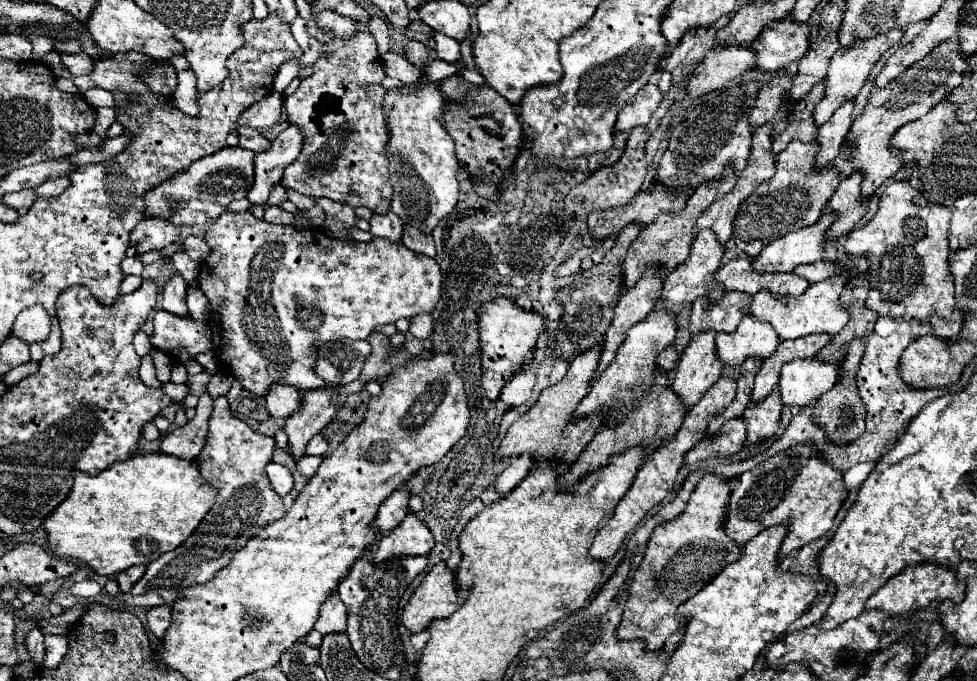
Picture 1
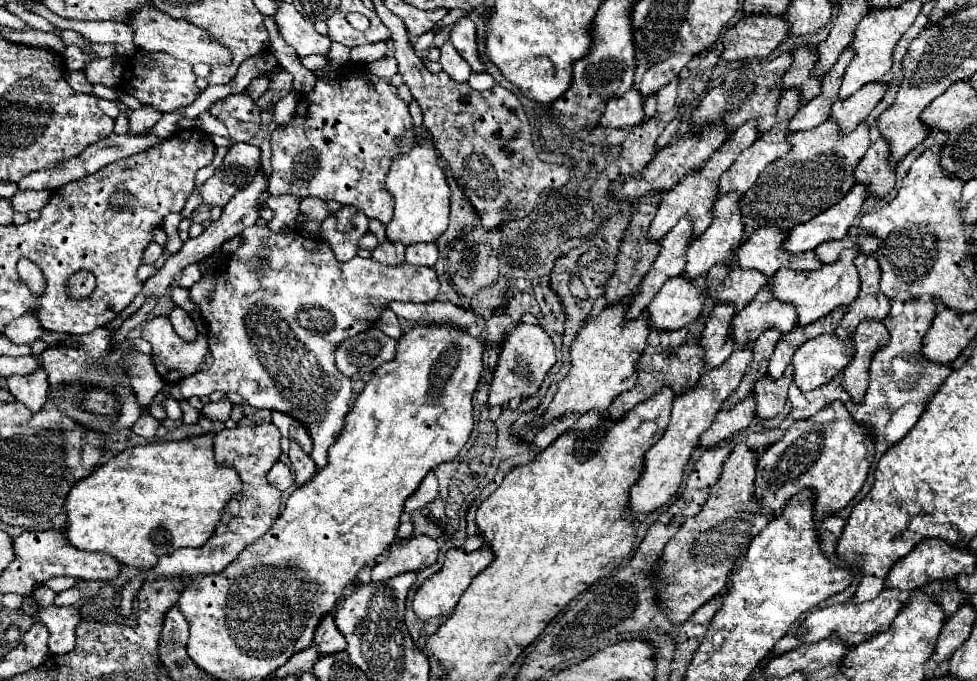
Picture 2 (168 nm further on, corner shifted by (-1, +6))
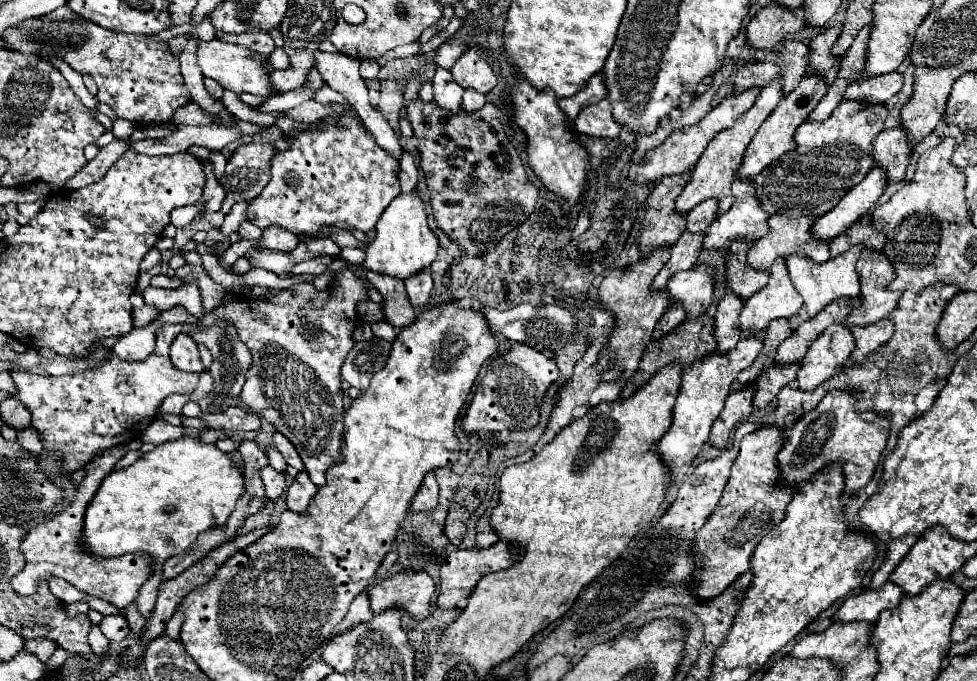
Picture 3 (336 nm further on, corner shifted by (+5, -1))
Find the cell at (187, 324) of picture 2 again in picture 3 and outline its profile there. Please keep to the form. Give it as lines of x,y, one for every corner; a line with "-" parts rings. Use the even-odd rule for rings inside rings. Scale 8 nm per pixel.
184,332
174,338
174,342
170,346
170,358
172,358
172,364
176,364
176,368
180,368
180,370
186,370
186,372
204,372
206,370
200,362
196,342

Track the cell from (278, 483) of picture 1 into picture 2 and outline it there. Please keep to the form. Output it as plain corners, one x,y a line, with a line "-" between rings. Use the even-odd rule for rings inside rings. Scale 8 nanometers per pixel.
278,461
278,463
274,463
272,465
272,469
268,471
268,481
270,481
270,485
274,485
276,489
280,489
280,491
286,491
286,489
290,489
292,485
294,485
294,477
292,477
292,471
282,463
282,461

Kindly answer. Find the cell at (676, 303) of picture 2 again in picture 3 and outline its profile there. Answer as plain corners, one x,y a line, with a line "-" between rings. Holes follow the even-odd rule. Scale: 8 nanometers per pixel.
696,266
684,272
676,272
664,290
668,292
672,304
684,306
686,316
698,318
712,302
712,286
714,270
708,266

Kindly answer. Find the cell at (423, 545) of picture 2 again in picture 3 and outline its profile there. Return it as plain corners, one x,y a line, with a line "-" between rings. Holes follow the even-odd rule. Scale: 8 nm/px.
404,570
370,588
370,608
382,612
390,604
398,604
414,618
430,616
430,596
434,594
434,580
426,570

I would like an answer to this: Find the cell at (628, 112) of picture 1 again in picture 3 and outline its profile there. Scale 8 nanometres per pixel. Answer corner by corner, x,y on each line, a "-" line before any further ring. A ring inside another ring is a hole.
604,98
598,104
592,104
580,112
580,116
574,120
574,126
580,134
586,136
604,136
604,138
618,138
620,124
612,116
612,106

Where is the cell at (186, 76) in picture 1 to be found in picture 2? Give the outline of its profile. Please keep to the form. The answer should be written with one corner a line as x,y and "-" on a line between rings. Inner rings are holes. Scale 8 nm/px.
204,111
198,119
202,121
202,129
204,129
206,133
216,133
216,135
222,135
222,137
226,137
226,139
230,141
230,135
228,135
228,129
224,127
224,123
220,123
220,121
218,121
216,117
212,117
208,111

